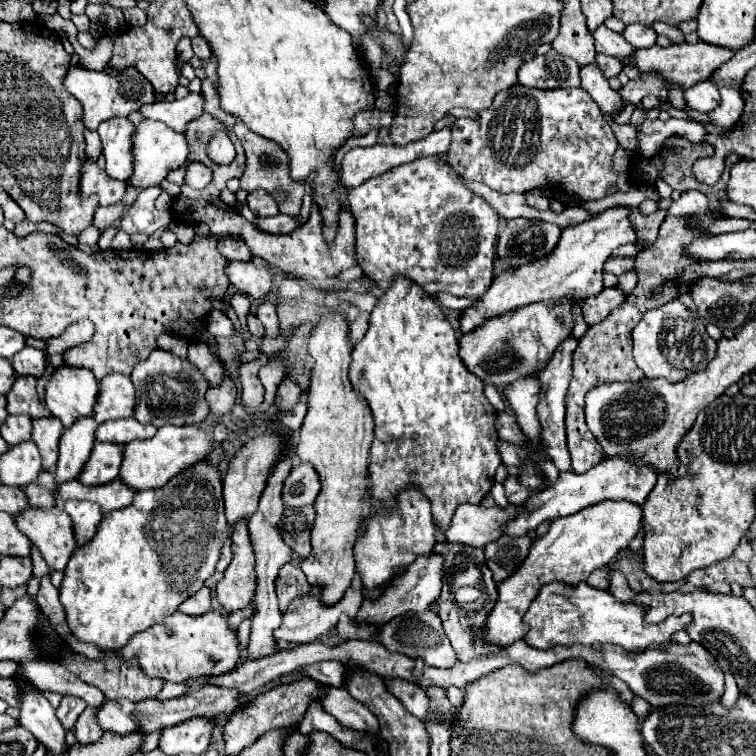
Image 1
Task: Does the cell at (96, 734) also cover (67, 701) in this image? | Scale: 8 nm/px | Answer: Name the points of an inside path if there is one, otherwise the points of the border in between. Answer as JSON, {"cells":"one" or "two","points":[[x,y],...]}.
{"cells":"two","points":[[73,731],[78,716],[80,716],[80,714],[87,708],[87,706]]}

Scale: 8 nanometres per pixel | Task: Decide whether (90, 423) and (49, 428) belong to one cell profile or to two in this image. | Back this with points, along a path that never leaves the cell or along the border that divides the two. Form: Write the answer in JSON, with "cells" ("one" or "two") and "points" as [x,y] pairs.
{"cells":"two","points":[[54,472],[59,458],[59,439],[65,427]]}

